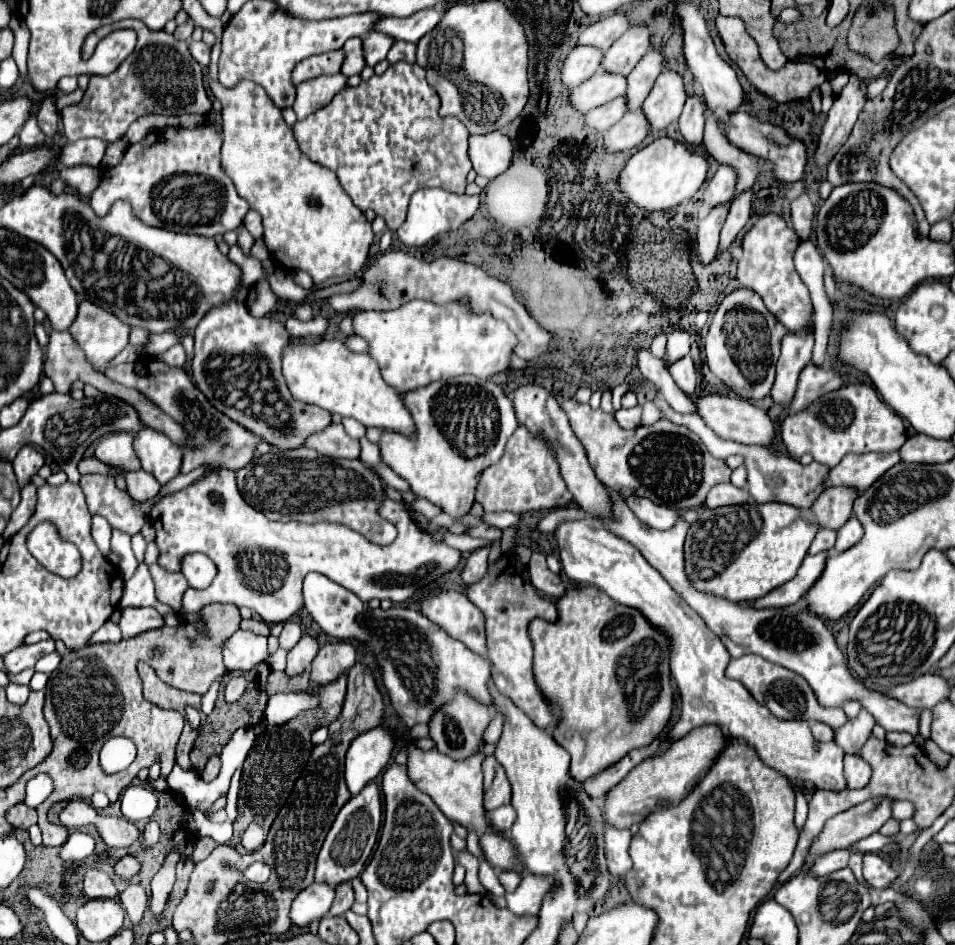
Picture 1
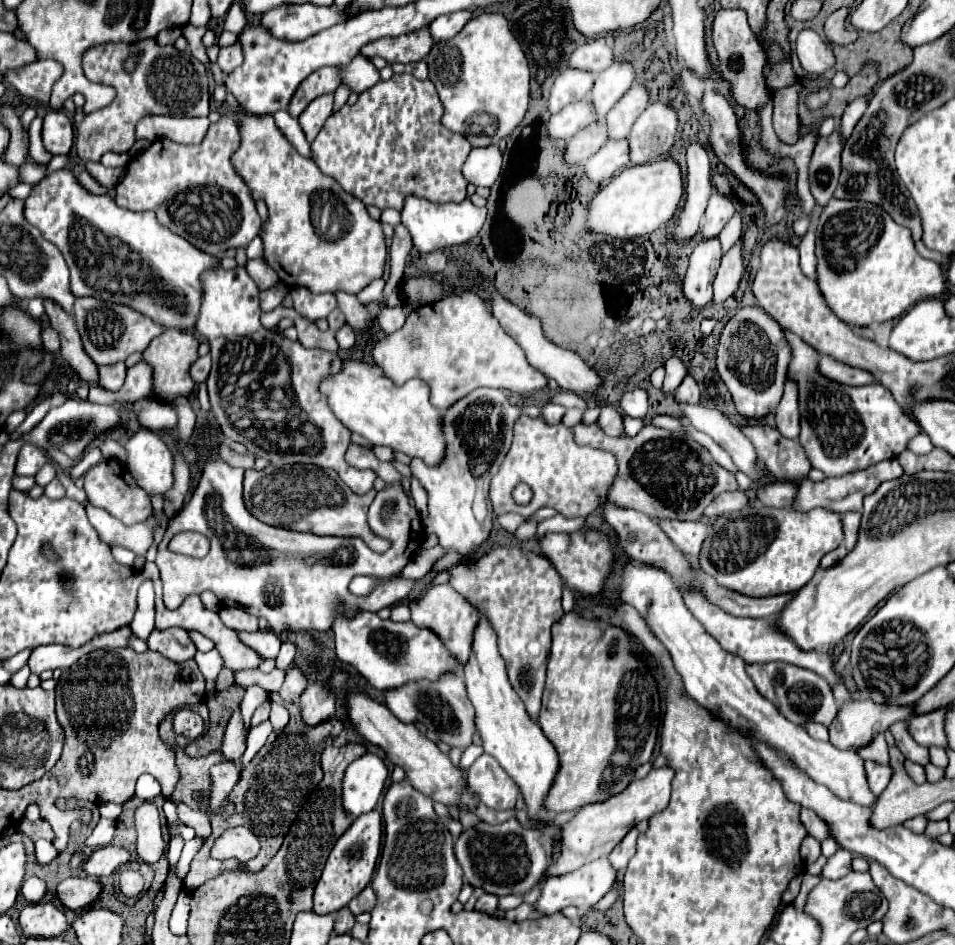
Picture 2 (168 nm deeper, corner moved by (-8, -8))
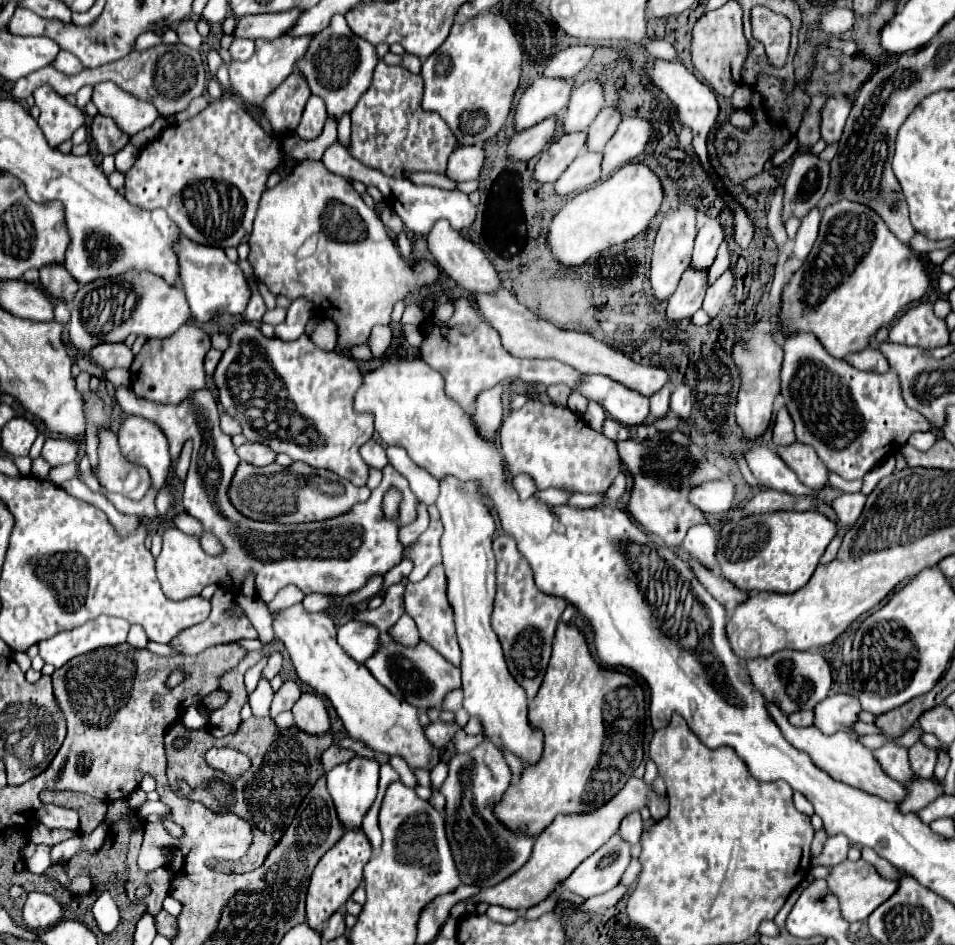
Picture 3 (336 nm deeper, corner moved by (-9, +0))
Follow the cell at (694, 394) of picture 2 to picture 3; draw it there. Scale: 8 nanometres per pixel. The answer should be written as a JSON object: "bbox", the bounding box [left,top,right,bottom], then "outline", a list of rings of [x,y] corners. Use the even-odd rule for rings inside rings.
{"bbox":[671,384,693,420],"outline":[[[687,384],[675,386],[673,394],[671,394],[671,412],[675,416],[679,416],[681,420],[687,420],[689,414],[691,414],[691,406],[693,406],[691,388]]]}

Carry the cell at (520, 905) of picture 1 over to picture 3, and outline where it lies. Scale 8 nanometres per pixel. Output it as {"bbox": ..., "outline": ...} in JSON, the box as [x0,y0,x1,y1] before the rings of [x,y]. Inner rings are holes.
{"bbox":[561,834,629,898],"outline":[[[615,834],[595,854],[583,860],[561,886],[583,898],[603,894],[619,884],[629,860],[629,844],[623,844],[619,834]]]}

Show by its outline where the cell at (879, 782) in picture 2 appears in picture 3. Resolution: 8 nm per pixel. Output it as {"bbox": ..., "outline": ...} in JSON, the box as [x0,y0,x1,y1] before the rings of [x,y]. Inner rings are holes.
{"bbox":[873,744,915,782],"outline":[[[887,744],[883,748],[873,750],[873,756],[879,760],[883,772],[887,772],[889,778],[897,780],[897,782],[907,782],[911,780],[915,774],[909,768],[909,760],[907,760],[907,748],[895,746],[895,744]]]}

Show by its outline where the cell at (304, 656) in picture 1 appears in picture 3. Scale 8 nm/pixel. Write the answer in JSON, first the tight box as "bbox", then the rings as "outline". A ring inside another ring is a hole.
{"bbox":[271,680,301,718],"outline":[[[285,680],[283,686],[275,692],[275,698],[271,704],[271,718],[275,718],[283,710],[291,710],[293,704],[299,700],[299,696],[301,696],[299,684],[293,680]]]}

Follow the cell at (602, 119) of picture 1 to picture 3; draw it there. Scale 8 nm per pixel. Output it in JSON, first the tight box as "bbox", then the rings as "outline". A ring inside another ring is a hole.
{"bbox":[533,132,587,182],"outline":[[[569,132],[559,136],[549,150],[545,150],[535,166],[533,178],[539,182],[555,182],[565,168],[585,150],[587,132]]]}

